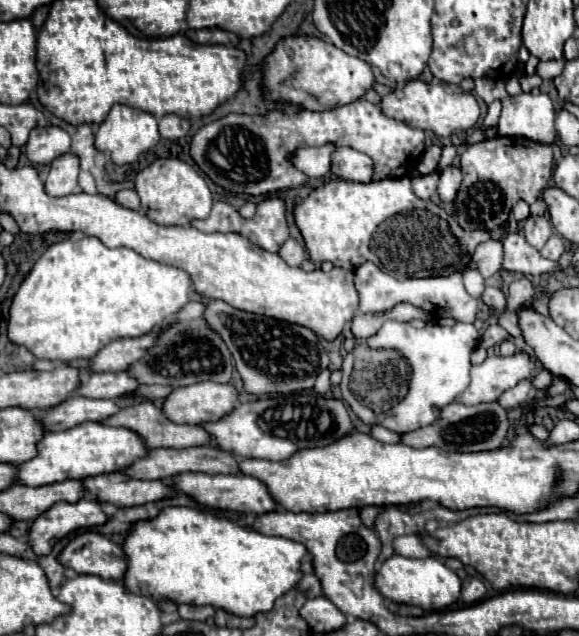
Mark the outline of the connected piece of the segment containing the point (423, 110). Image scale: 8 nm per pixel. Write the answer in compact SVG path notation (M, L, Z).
M413 80L405 88L387 94L379 106L385 108L385 112L389 112L389 116L393 116L395 120L401 120L413 128L431 130L437 136L451 136L453 132L473 128L473 124L481 116L477 98L471 92L448 92L448 89L441 85L445 84L438 83L437 80L432 80L431 83Z

